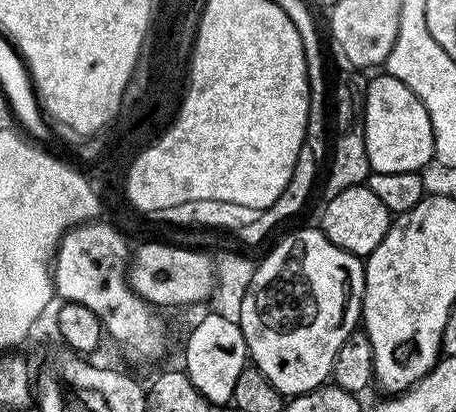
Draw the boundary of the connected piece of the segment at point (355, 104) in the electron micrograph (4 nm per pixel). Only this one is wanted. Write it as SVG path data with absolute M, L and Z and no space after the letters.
M349 72L353 74L345 74L337 82L337 87L331 90L331 110L337 113L337 139L331 142L331 157L328 159L329 179L325 182L326 199L339 196L339 192L343 192L352 186L359 186L368 183L369 175L369 157L367 156L367 140L365 139L365 93L369 87L366 75L361 72Z

